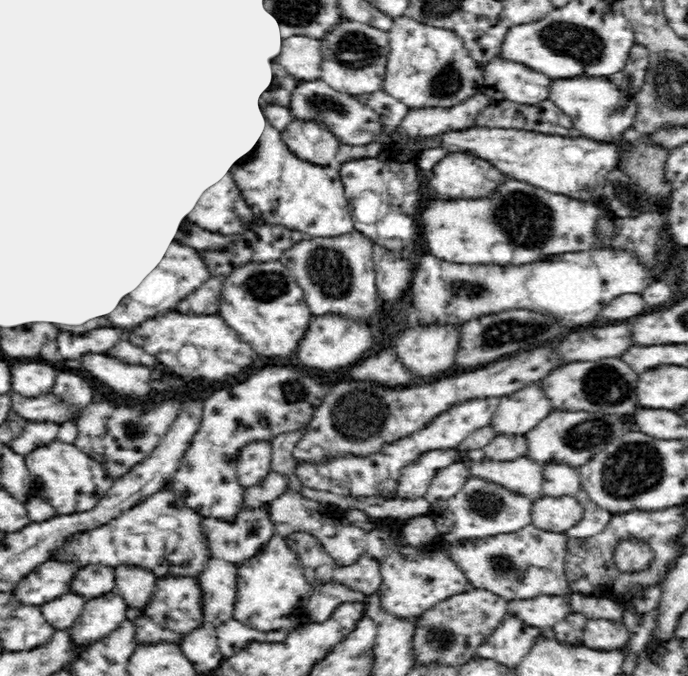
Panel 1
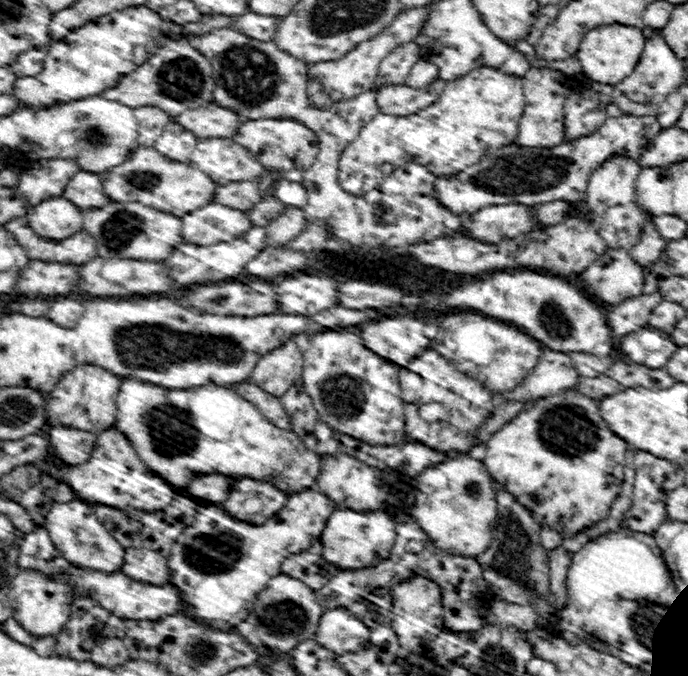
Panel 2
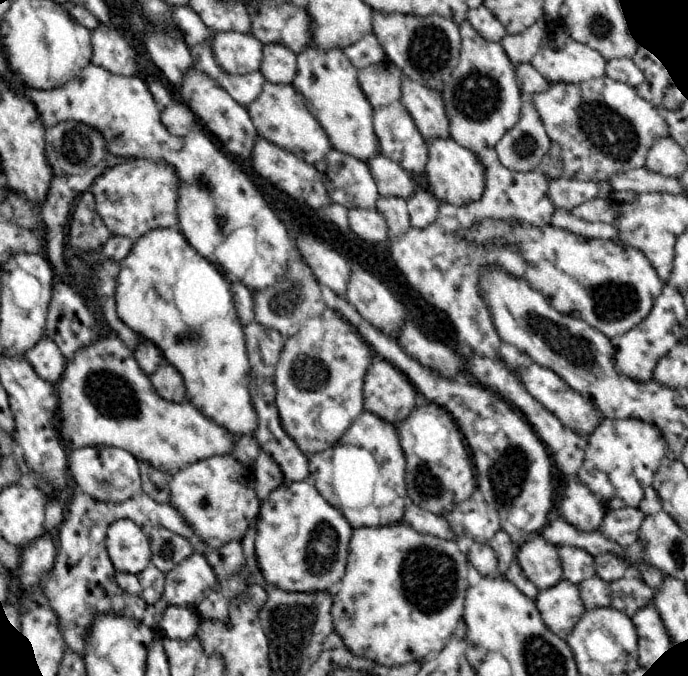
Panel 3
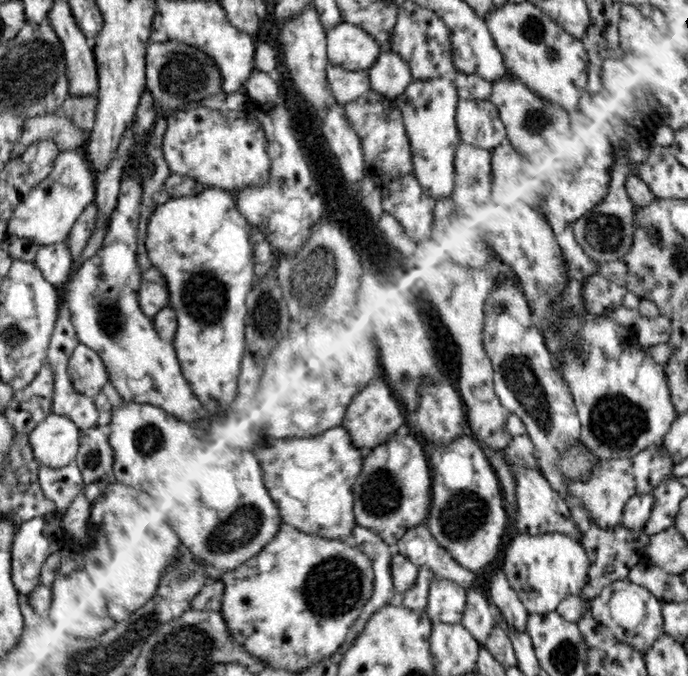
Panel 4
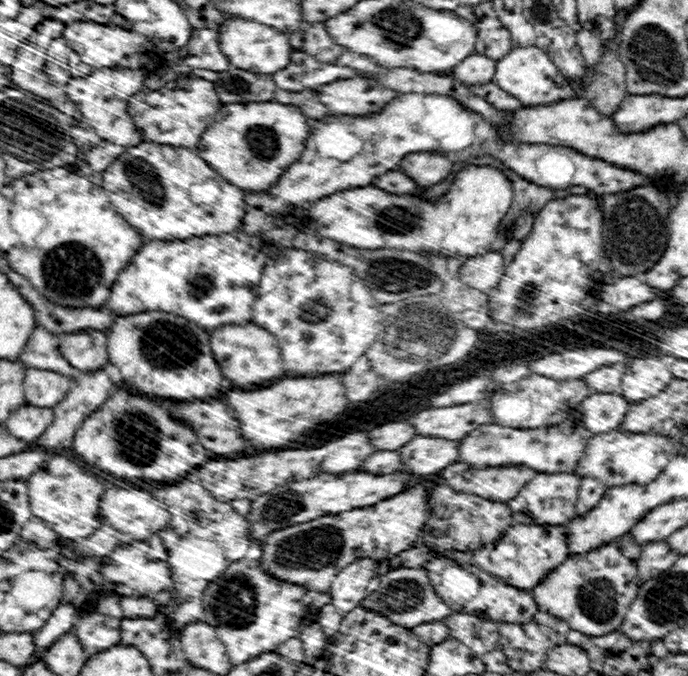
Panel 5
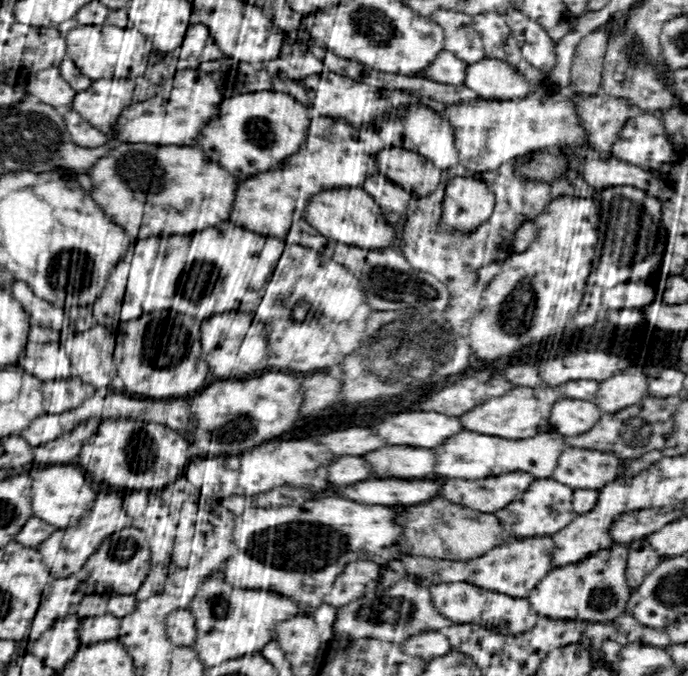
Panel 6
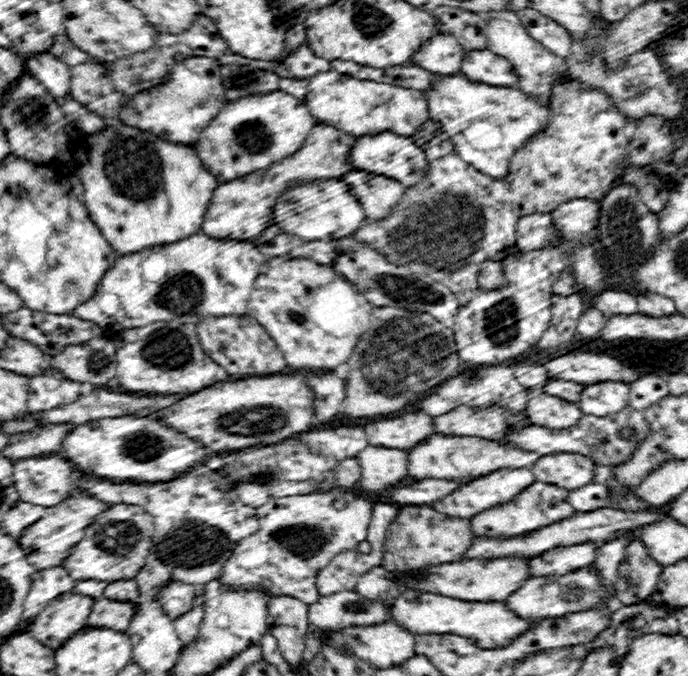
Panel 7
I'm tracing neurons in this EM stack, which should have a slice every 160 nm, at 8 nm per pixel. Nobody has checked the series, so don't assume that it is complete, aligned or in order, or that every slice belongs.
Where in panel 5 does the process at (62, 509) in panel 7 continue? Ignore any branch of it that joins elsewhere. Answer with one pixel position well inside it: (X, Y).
(131, 515)

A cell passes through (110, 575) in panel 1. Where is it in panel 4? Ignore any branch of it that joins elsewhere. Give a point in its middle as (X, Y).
(633, 614)

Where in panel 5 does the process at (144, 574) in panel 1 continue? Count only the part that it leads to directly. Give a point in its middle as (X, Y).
(67, 497)

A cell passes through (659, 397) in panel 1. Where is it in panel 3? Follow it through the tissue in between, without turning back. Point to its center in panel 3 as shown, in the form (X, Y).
(238, 52)

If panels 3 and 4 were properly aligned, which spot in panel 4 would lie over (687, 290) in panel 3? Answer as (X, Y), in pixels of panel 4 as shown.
(684, 440)

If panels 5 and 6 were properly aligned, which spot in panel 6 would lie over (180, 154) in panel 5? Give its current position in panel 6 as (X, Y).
(186, 151)

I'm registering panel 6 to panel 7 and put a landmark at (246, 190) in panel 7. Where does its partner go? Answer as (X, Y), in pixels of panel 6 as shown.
(259, 184)

